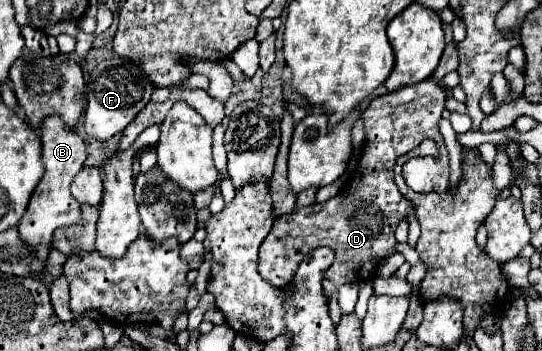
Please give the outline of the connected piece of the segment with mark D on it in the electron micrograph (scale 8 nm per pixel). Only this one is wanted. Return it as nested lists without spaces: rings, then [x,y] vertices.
[[[430,78],[374,98],[370,106],[362,112],[366,142],[360,158],[360,168],[354,174],[352,182],[328,202],[298,208],[292,214],[286,214],[274,222],[270,234],[260,246],[260,276],[272,286],[284,288],[290,282],[290,268],[298,268],[302,256],[306,256],[318,246],[328,246],[334,250],[336,258],[322,280],[324,296],[332,298],[334,294],[338,294],[338,288],[342,284],[370,280],[380,260],[396,252],[394,230],[414,210],[414,204],[400,194],[394,182],[392,168],[396,164],[396,158],[416,148],[422,140],[431,139],[437,145],[445,145],[438,130],[444,100],[446,90]]]

